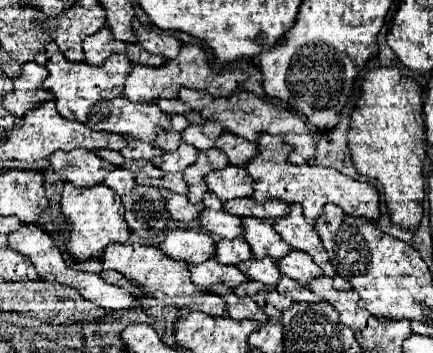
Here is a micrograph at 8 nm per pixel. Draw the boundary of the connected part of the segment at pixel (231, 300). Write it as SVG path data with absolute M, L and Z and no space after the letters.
M228 292L224 294L224 300L226 300L226 312L230 318L234 320L258 320L258 322L266 322L266 314L256 306L256 302L250 298L250 296L244 296L244 298L238 298L234 292Z

